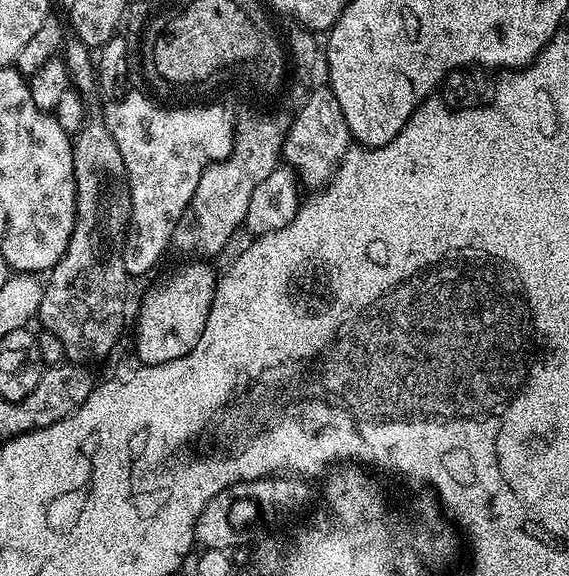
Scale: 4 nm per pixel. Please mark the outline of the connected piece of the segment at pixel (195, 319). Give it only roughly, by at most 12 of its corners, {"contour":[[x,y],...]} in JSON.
{"contour":[[185,261],[142,297],[144,366],[195,349],[219,275]]}

